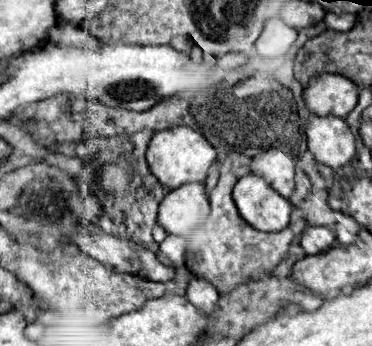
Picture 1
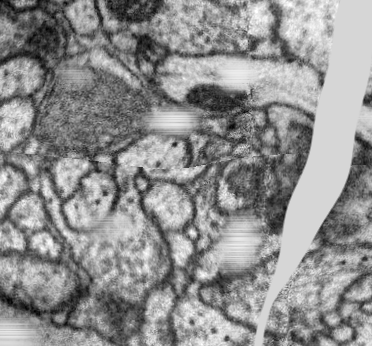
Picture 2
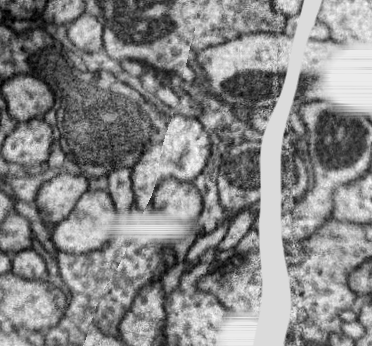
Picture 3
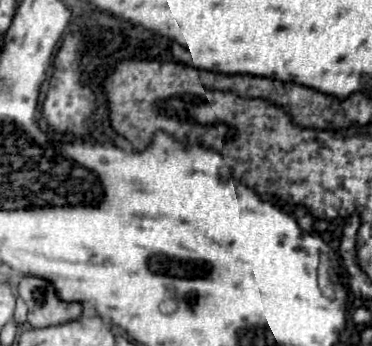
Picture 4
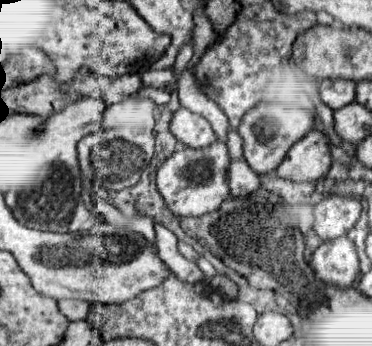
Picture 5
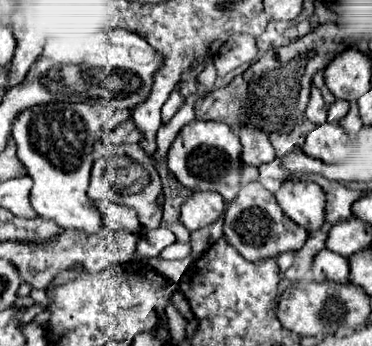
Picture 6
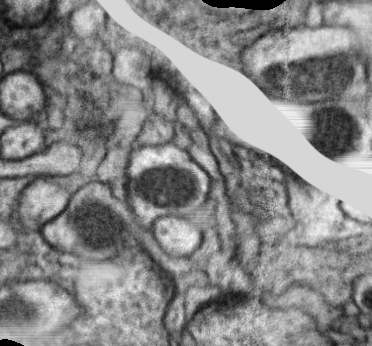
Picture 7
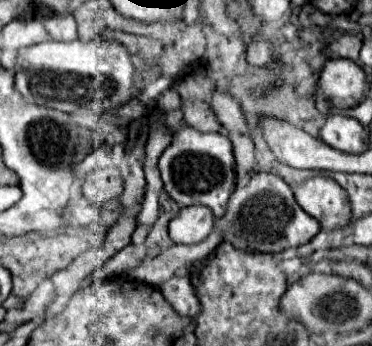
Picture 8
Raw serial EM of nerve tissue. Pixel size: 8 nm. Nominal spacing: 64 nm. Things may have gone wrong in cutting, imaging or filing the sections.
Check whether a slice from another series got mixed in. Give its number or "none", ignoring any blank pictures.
4

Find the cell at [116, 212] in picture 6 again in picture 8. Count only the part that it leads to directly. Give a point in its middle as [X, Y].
[78, 213]

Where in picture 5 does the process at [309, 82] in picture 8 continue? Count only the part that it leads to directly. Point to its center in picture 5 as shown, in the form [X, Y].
[304, 215]

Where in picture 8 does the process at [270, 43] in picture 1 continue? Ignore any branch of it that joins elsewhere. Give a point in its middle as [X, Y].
[267, 4]

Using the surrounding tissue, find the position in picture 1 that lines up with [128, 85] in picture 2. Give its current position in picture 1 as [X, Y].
[211, 82]

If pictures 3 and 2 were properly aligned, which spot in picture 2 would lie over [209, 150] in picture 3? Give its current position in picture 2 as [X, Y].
[188, 160]

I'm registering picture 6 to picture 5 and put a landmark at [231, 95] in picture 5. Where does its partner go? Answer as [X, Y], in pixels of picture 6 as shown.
[219, 261]

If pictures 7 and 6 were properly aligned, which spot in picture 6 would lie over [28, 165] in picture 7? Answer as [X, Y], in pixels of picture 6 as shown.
[323, 169]

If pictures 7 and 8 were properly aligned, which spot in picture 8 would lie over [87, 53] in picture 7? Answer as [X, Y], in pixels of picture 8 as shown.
[272, 44]

